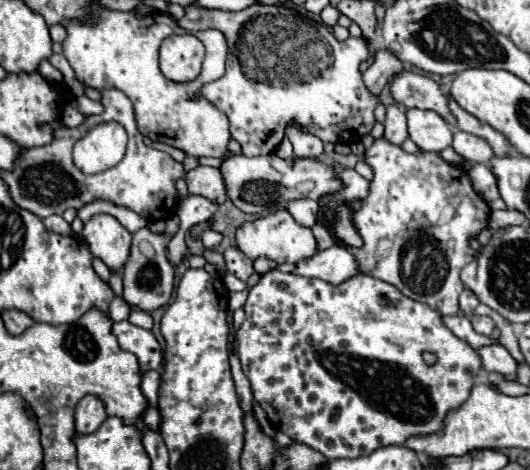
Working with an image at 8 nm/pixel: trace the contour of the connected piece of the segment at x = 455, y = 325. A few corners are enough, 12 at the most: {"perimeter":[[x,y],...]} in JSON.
{"perimeter":[[444,317],[446,327],[470,347],[492,345],[490,337],[478,335],[468,317]]}

